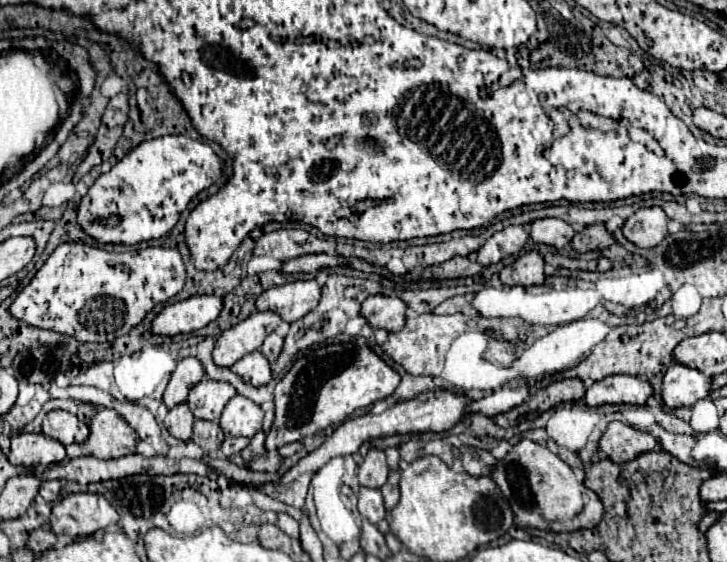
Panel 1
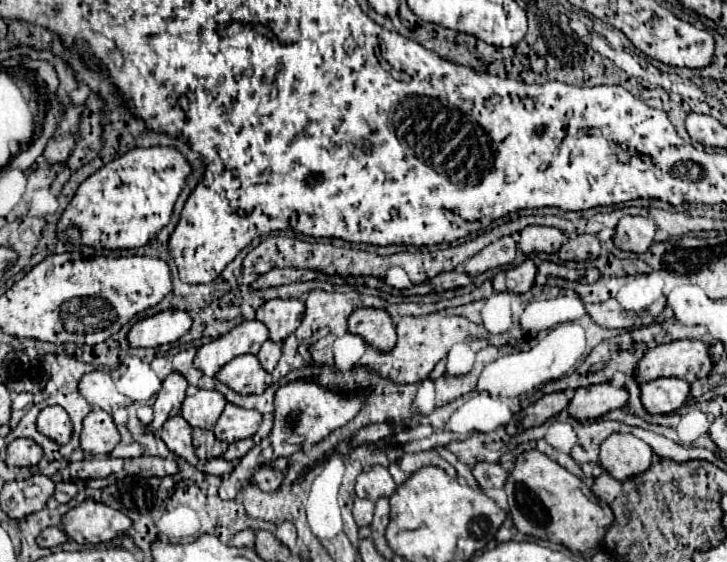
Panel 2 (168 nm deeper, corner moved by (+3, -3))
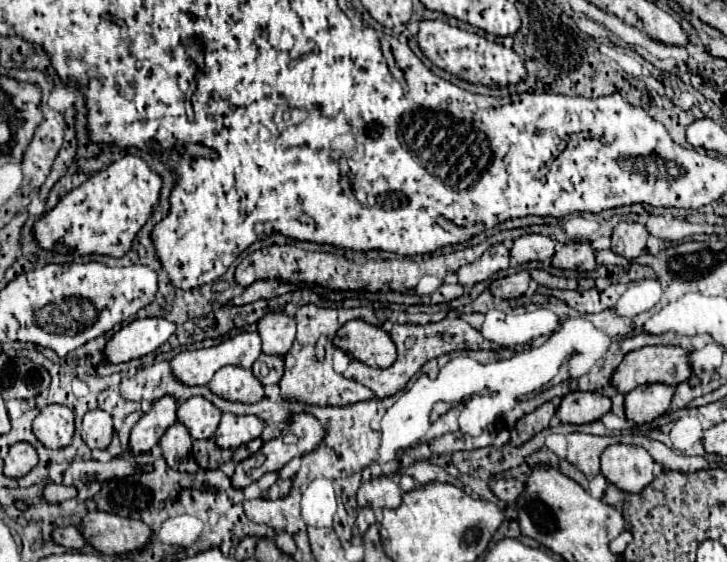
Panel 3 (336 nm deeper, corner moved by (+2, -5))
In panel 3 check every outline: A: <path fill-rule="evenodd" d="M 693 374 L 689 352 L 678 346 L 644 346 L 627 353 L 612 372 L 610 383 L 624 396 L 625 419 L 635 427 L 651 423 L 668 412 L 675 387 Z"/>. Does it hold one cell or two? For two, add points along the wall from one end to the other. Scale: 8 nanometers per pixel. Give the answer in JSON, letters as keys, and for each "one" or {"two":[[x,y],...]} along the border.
{"A":{"two":[[674,387],[663,382],[650,382],[639,384],[624,393]]}}

